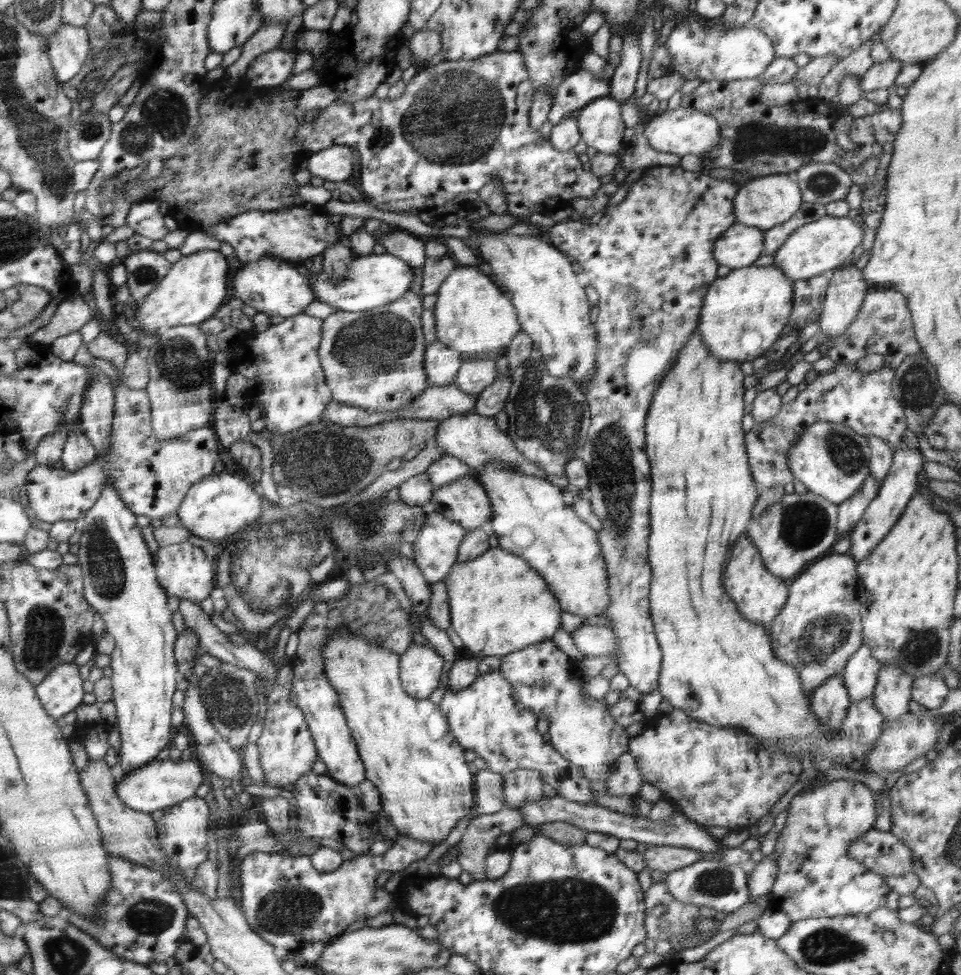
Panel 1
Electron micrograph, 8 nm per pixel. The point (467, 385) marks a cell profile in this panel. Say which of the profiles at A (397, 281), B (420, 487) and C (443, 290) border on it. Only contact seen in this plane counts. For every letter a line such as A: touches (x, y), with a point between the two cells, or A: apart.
A: apart
B: apart
C: touches (478, 359)

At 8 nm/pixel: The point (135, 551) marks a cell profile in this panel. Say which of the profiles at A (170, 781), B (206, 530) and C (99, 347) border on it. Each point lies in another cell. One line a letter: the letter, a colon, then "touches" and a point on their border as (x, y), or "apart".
A: touches (135, 770)
B: apart
C: touches (100, 496)

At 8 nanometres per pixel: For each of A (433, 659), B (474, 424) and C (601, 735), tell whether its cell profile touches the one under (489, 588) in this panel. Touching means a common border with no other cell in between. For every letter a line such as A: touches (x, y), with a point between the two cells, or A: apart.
A: apart
B: apart
C: touches (527, 646)

